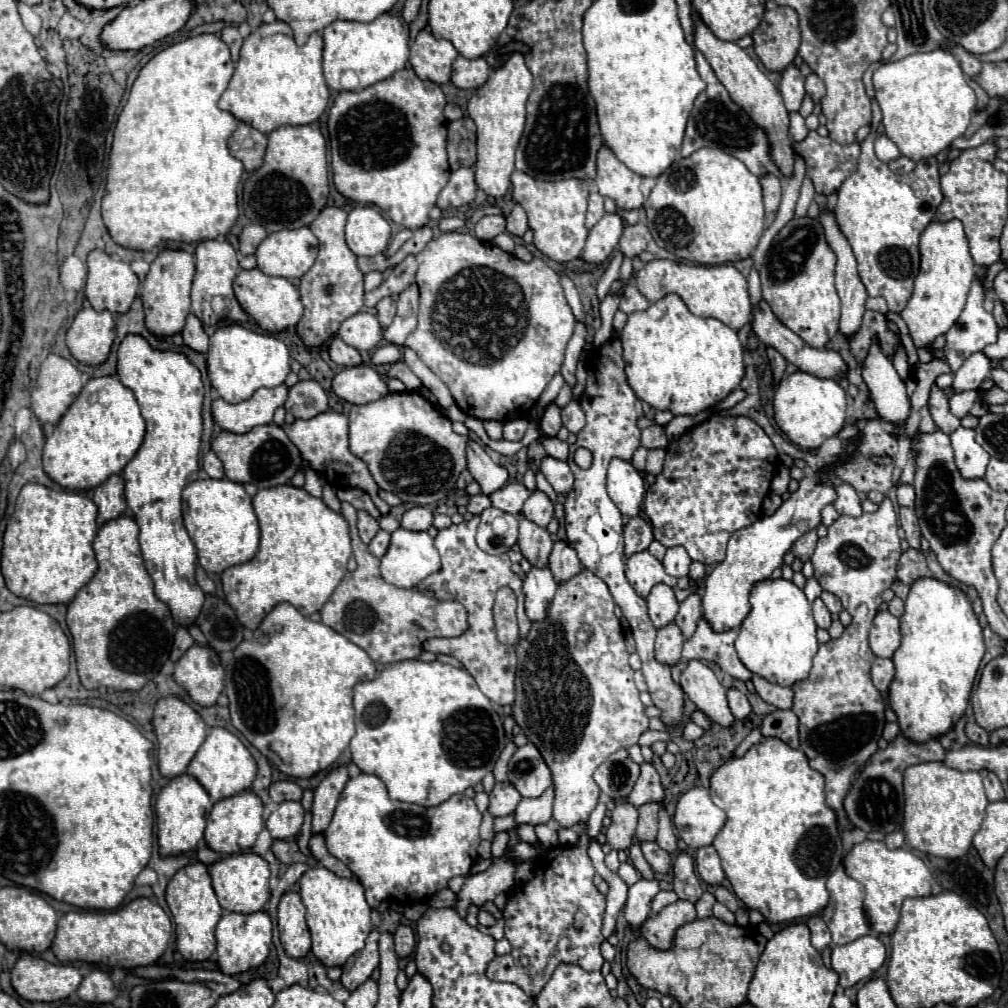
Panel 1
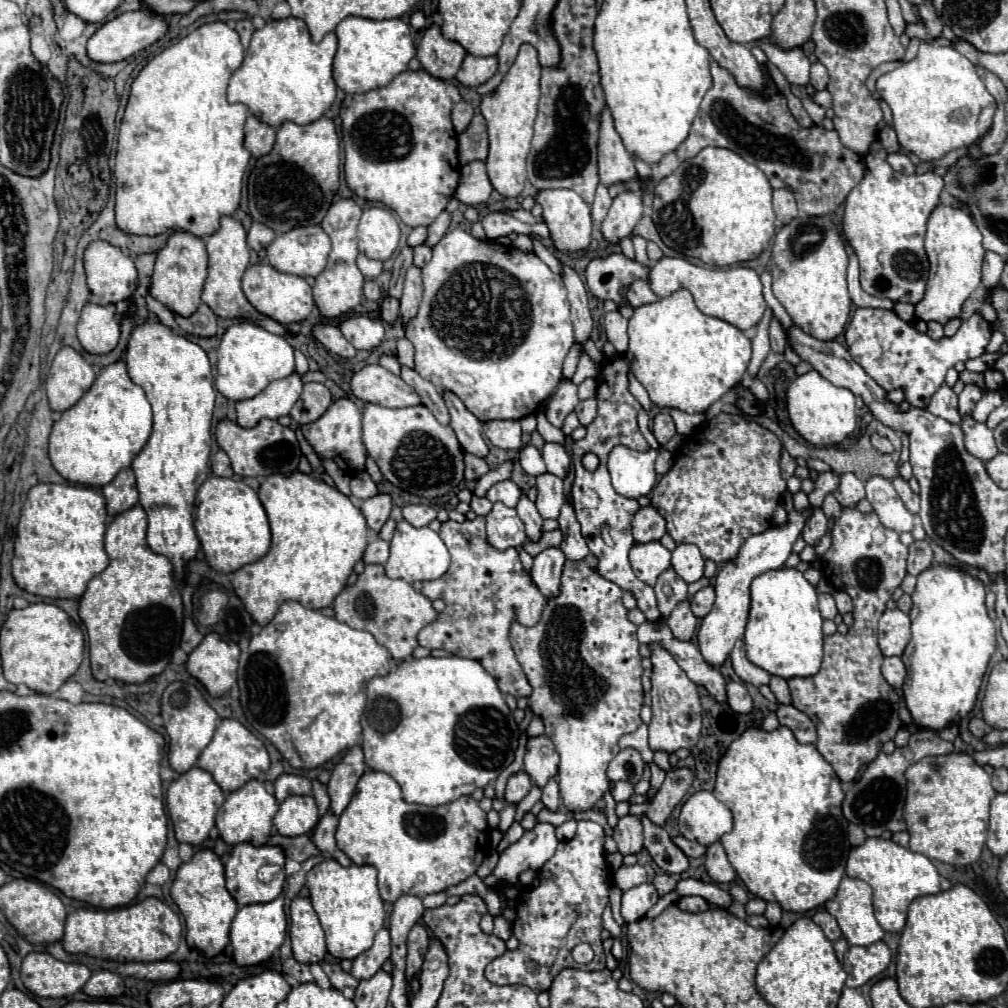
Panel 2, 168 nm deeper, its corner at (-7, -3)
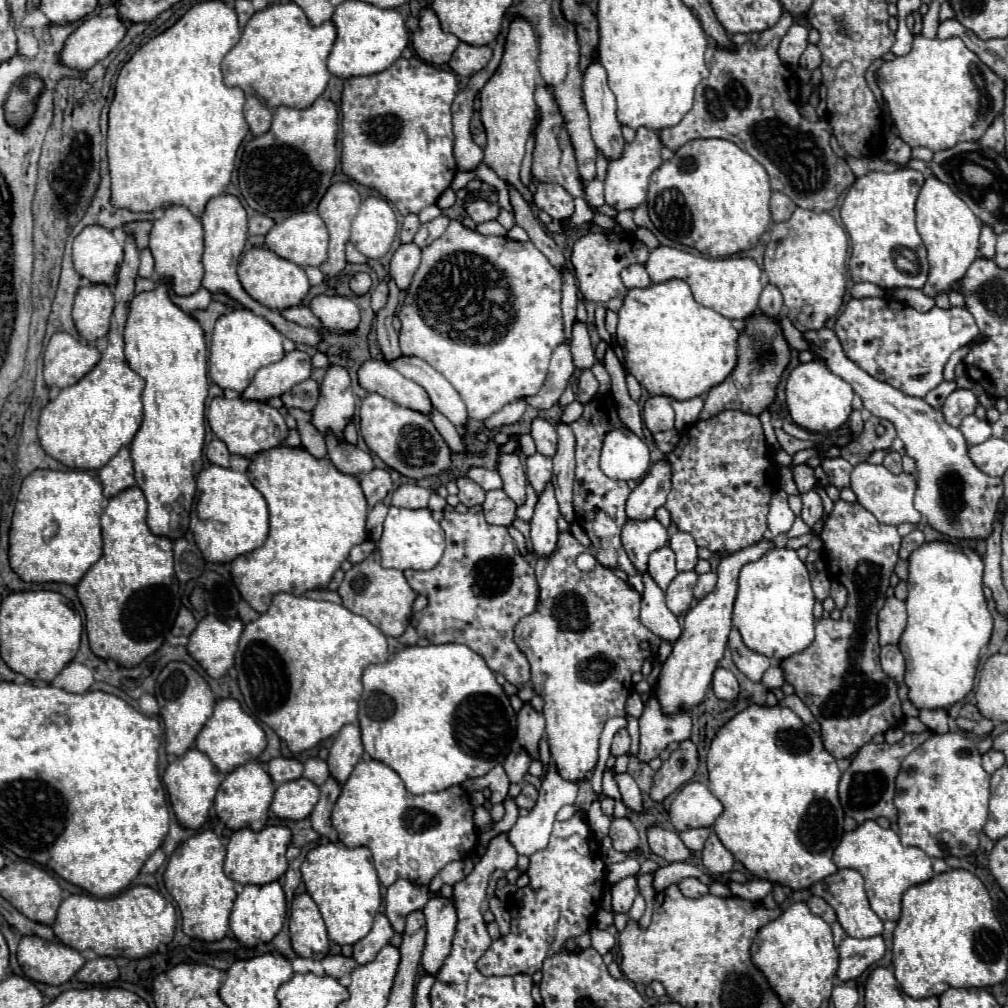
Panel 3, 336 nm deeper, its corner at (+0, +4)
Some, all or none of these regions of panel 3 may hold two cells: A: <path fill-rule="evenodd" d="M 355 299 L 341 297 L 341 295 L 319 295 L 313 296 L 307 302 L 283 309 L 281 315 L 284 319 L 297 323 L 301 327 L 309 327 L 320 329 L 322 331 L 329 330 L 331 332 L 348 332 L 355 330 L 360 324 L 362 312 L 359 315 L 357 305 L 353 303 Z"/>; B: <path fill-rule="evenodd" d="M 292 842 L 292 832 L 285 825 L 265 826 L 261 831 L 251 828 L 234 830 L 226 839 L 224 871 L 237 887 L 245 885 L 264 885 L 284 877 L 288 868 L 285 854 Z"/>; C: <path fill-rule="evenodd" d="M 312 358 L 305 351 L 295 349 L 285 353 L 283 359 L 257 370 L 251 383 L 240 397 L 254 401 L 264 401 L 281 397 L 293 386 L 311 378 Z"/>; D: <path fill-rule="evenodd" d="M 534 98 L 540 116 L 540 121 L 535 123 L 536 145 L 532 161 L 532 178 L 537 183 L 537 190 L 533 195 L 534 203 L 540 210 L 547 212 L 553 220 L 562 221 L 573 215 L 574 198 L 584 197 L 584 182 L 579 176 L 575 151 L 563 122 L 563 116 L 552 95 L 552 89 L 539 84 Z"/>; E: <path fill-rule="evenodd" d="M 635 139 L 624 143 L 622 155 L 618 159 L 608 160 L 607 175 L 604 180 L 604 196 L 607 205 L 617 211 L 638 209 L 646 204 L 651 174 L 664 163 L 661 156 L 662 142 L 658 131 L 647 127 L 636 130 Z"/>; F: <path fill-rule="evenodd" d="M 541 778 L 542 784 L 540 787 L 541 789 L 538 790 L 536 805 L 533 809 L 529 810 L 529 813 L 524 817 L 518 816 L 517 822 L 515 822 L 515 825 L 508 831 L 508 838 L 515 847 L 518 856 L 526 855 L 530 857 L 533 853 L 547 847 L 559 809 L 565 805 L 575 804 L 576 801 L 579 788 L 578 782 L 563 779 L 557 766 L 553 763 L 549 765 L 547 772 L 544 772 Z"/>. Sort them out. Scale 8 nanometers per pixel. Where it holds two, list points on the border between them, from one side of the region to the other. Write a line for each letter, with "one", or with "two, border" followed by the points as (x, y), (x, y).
A: two, border (307, 302), (308, 308), (318, 320), (322, 329)
B: one
C: one
D: two, border (537, 183), (539, 181), (556, 183), (573, 198)
E: one
F: one

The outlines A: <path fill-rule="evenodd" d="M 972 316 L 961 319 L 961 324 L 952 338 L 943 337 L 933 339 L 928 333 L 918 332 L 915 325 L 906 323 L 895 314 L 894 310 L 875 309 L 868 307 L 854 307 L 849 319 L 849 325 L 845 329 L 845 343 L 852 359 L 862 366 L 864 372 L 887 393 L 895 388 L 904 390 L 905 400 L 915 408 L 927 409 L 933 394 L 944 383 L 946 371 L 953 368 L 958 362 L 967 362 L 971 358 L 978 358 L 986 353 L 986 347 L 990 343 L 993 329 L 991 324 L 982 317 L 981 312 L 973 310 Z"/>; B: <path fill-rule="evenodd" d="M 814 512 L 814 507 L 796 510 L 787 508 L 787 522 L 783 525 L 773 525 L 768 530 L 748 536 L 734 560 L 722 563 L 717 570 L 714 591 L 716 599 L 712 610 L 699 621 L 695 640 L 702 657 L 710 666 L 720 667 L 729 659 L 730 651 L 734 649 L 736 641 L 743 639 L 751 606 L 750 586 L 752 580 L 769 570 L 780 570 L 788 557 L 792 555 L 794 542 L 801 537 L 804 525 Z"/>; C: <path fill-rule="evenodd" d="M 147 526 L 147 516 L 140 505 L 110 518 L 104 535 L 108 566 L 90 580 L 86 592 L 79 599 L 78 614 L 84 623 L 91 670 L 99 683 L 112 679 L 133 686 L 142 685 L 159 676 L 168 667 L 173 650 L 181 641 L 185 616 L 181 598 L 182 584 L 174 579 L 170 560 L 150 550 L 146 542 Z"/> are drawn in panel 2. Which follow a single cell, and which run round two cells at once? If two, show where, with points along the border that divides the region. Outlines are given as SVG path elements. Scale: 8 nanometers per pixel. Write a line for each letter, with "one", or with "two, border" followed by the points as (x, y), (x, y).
A: one
B: one
C: one

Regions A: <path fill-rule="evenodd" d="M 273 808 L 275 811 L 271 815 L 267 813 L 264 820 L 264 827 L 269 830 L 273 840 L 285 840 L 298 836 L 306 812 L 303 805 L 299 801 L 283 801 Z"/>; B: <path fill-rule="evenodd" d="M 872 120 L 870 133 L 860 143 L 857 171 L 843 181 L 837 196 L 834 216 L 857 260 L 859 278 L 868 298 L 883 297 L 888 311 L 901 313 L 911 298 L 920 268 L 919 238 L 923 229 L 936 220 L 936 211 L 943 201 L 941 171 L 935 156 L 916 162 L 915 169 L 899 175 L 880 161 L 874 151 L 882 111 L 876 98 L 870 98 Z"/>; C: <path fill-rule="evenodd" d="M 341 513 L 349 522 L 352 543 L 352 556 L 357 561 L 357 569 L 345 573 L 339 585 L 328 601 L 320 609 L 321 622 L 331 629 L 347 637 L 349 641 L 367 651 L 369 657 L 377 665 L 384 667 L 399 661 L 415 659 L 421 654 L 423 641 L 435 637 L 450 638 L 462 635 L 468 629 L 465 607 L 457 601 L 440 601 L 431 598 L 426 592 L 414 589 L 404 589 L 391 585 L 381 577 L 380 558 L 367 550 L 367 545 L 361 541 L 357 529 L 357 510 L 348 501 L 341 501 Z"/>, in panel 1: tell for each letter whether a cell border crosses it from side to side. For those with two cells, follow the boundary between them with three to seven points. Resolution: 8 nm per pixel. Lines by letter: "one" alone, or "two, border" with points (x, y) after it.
A: one
B: one
C: one

